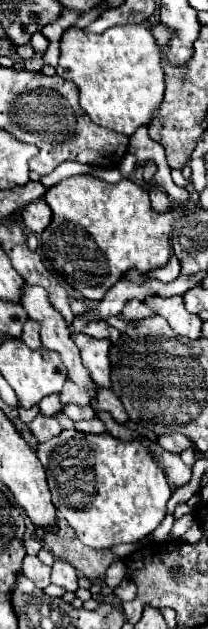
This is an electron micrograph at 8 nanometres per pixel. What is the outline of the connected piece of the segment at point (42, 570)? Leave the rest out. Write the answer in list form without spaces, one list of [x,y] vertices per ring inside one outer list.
[[[37,556],[23,558],[23,574],[27,574],[27,578],[31,578],[41,590],[51,584],[51,568],[45,566]]]

